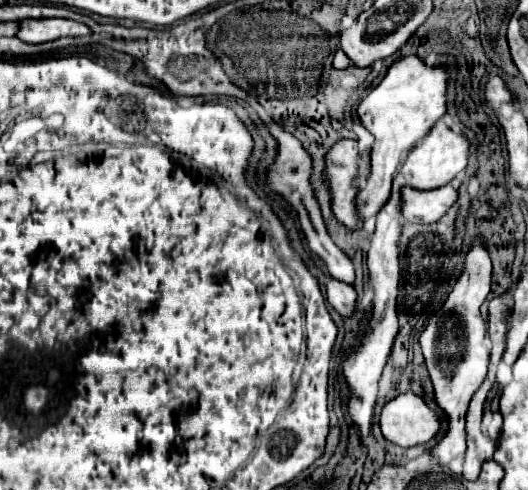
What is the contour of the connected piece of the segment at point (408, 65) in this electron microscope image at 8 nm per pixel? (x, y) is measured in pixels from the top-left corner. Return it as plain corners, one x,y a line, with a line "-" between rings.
410,55
394,61
386,77
362,99
358,107
358,117
362,125
376,137
372,147
372,167
368,185
358,193
358,207
362,215
372,217
390,197
392,179
402,159
402,153
412,149
418,139
422,139
432,125
446,113
446,67
426,65
420,57

